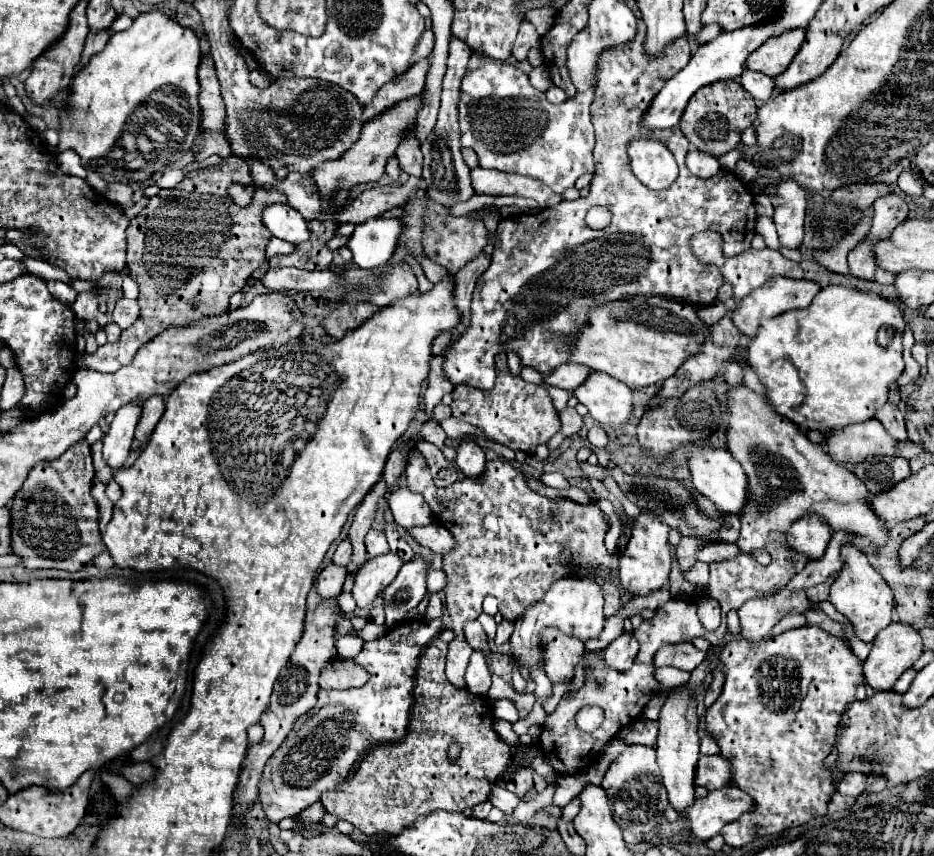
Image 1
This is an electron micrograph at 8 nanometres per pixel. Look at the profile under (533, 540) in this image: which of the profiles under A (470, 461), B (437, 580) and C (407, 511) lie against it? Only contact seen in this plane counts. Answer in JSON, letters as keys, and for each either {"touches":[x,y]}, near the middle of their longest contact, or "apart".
{"A":{"touches":[476,477]},"B":{"touches":[445,579]},"C":{"touches":[424,500]}}

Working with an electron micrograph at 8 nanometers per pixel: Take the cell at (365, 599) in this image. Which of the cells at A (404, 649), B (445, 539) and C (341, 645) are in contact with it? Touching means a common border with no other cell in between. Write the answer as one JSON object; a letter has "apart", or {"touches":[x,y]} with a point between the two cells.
{"A":"apart","B":"apart","C":"apart"}

